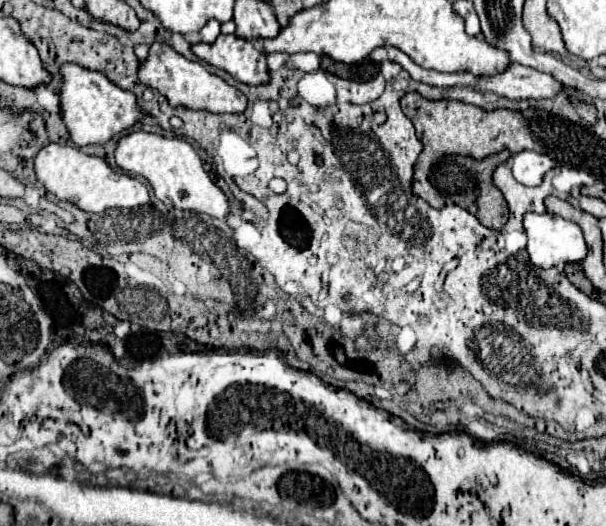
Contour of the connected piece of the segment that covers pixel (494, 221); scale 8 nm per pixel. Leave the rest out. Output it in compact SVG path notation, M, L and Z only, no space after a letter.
M509 151L489 155L483 161L475 161L471 157L461 157L461 155L447 155L433 167L431 183L441 193L449 195L455 205L473 213L481 221L481 225L485 225L489 229L501 229L507 223L509 209L507 209L507 201L505 201L503 193L493 185L493 171L497 165L505 163L509 157L511 157Z

